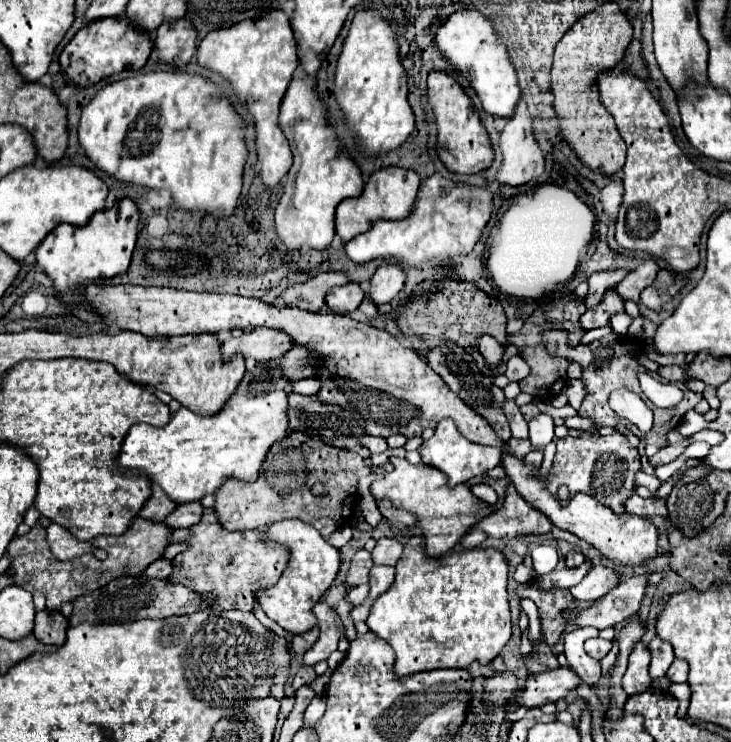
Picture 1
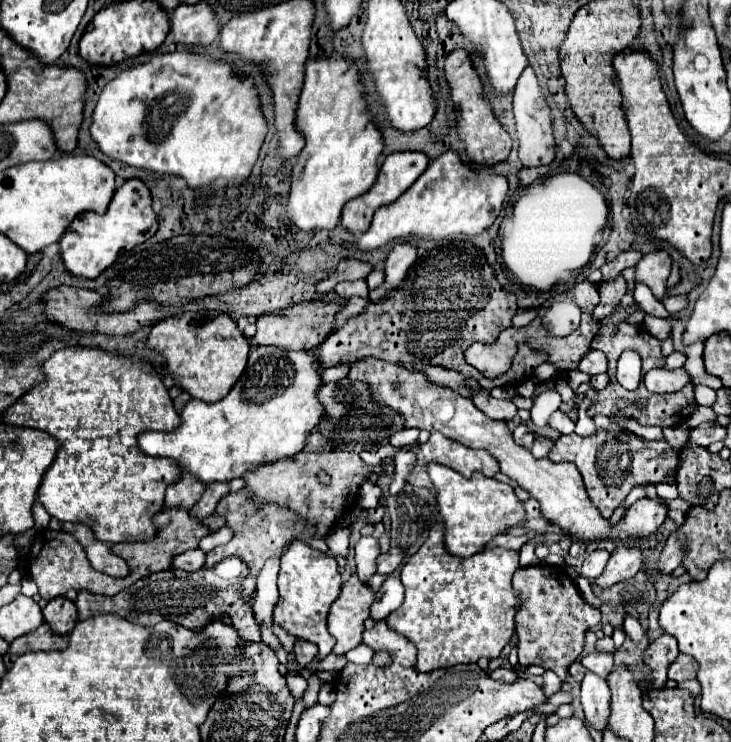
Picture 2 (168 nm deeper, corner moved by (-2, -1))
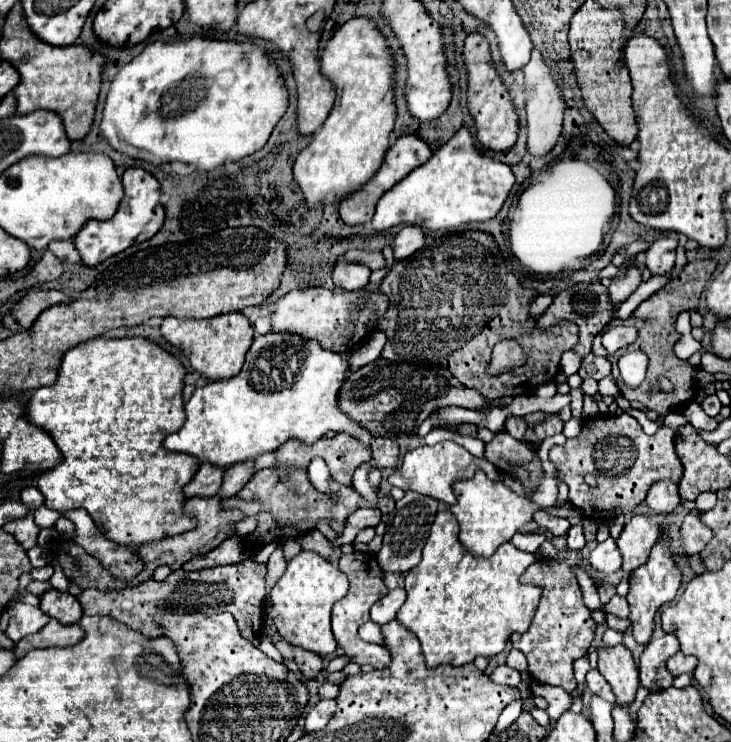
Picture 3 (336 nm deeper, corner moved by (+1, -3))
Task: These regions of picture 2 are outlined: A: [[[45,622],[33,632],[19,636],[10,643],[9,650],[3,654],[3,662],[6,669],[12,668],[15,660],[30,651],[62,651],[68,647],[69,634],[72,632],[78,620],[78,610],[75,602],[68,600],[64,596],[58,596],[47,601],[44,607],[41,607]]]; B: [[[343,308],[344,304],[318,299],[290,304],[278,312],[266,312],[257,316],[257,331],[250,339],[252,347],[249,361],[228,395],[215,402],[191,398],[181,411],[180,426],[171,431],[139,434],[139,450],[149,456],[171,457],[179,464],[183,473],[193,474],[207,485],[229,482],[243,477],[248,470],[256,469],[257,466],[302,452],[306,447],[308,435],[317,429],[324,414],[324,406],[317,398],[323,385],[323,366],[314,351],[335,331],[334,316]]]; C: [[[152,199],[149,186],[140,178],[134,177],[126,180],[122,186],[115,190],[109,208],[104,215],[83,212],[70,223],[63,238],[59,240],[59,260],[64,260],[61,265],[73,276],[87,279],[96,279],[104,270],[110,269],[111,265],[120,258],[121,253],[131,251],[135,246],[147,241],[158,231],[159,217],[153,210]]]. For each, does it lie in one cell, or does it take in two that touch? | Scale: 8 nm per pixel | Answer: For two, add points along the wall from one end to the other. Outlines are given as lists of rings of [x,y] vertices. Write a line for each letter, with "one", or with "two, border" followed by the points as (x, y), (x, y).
A: two, border (45, 620), (53, 631), (68, 635)
B: two, border (252, 345), (272, 344), (279, 347), (305, 349), (313, 352)
C: one

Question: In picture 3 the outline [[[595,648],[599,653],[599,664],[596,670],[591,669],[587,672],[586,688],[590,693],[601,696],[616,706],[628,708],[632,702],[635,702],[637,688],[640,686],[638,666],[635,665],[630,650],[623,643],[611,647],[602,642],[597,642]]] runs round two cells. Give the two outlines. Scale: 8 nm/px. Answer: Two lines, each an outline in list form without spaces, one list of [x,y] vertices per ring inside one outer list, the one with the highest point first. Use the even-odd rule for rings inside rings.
[[[597,642],[595,648],[599,653],[596,670],[609,683],[616,699],[614,705],[628,708],[635,702],[637,688],[640,686],[638,666],[630,650],[623,643],[611,647]]]
[[[589,670],[586,677],[586,688],[590,693],[601,696],[601,698],[611,703],[616,702],[615,695],[613,695],[609,683],[605,681],[599,670]]]

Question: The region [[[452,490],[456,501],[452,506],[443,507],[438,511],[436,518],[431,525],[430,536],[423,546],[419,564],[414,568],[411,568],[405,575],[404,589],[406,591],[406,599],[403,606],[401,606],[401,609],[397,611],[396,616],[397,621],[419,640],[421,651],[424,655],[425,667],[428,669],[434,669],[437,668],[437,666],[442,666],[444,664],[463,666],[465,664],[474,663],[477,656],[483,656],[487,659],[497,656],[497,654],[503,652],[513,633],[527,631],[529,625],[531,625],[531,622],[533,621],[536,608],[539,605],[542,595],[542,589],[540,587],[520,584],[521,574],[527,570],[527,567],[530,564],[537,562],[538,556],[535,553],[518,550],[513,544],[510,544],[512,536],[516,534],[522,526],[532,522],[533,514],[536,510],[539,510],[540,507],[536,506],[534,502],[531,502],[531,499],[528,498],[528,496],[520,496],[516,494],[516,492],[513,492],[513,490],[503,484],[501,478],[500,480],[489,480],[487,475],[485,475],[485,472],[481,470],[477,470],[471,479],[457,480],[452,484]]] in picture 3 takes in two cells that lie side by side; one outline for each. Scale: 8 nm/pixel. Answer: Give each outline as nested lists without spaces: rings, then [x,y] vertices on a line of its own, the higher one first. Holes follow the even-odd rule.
[[[477,470],[471,479],[457,480],[452,484],[456,501],[446,506],[459,523],[458,538],[461,545],[477,558],[492,556],[501,544],[510,542],[522,526],[532,522],[533,514],[540,507],[528,496],[520,496],[500,480],[489,480],[485,472]]]
[[[441,508],[419,564],[404,578],[406,599],[396,619],[419,640],[428,669],[444,664],[463,666],[474,663],[477,656],[497,656],[513,633],[527,631],[542,595],[540,587],[520,584],[521,574],[538,560],[535,553],[518,550],[507,542],[492,556],[477,558],[461,545],[458,532],[459,523],[453,513]]]

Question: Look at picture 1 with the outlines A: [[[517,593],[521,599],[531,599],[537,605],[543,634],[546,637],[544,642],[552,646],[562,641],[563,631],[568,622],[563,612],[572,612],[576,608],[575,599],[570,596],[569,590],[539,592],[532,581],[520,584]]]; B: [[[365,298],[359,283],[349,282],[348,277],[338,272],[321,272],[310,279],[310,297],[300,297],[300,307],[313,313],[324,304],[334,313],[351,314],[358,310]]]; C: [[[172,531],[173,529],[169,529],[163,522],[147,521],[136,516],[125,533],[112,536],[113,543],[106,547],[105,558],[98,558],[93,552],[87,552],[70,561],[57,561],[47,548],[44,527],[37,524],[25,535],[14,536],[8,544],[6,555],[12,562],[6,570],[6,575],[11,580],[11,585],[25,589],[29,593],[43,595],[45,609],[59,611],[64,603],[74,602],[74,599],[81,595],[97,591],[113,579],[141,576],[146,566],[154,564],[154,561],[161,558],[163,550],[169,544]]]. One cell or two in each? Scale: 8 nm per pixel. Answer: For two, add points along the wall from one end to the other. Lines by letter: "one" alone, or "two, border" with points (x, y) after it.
A: one
B: two, border (349, 282), (333, 287), (325, 295), (325, 303)
C: one

